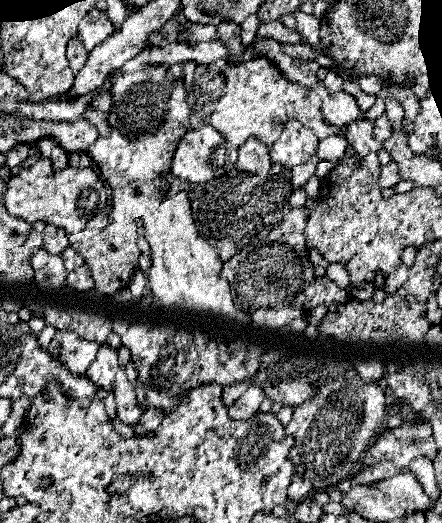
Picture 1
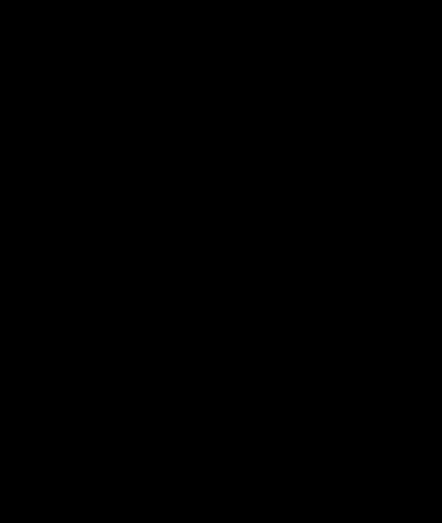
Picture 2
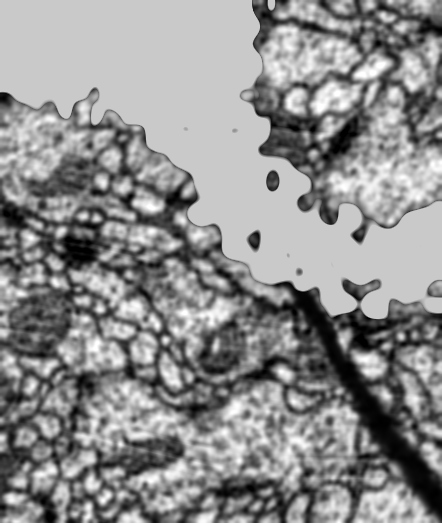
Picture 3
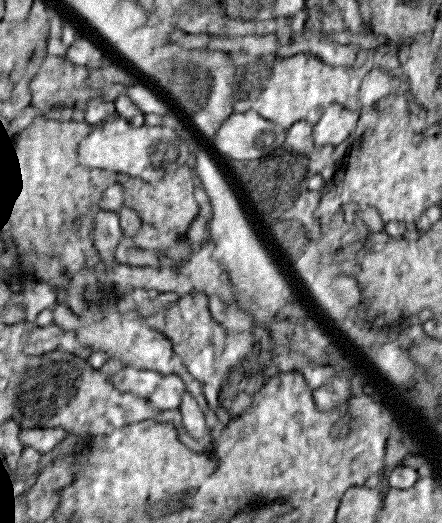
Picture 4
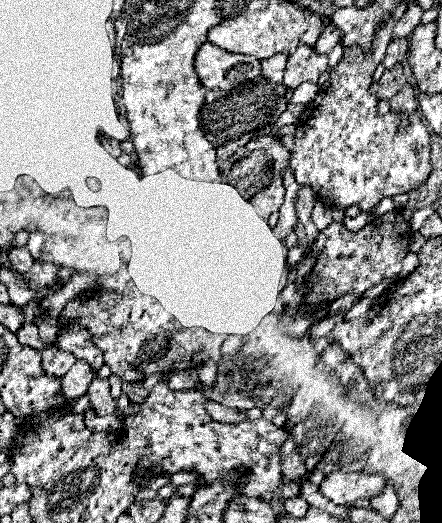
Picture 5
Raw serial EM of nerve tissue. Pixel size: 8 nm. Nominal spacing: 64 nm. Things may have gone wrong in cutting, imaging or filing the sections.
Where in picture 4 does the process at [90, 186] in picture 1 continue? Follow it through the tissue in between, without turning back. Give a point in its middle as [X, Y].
[150, 153]

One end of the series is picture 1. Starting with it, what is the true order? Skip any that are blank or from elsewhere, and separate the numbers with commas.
1, 4, 3, 5

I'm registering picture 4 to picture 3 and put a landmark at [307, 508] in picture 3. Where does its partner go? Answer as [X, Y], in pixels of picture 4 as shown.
[335, 512]

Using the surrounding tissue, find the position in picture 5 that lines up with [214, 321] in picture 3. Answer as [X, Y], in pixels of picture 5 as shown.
[150, 319]

